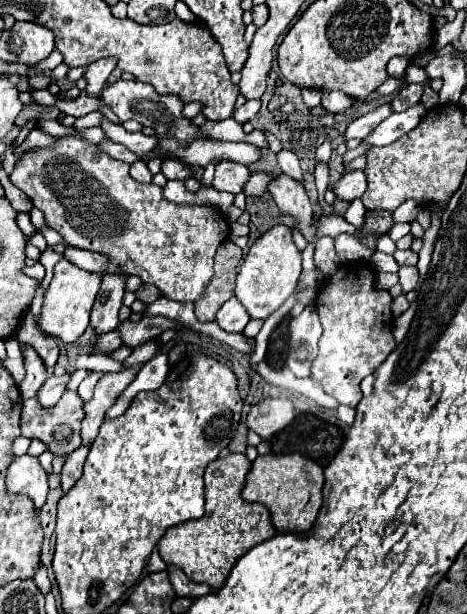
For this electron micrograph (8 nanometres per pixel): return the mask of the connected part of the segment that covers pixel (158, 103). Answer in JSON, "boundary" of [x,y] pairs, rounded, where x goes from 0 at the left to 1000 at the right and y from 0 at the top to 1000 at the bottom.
{"boundary":[[[255,129],[255,132],[238,135],[238,138],[225,138],[225,145],[216,151],[216,161],[255,191],[259,200],[272,197],[272,194],[293,194],[306,207],[328,207],[336,213],[336,223],[345,223],[353,217],[370,217],[370,223],[379,223],[392,233],[413,230],[413,226],[435,226],[426,220],[426,210],[409,200],[409,194],[396,194],[388,187],[392,164],[383,164],[383,158],[332,151],[328,138],[298,135],[298,132],[263,132],[263,129]]]}

